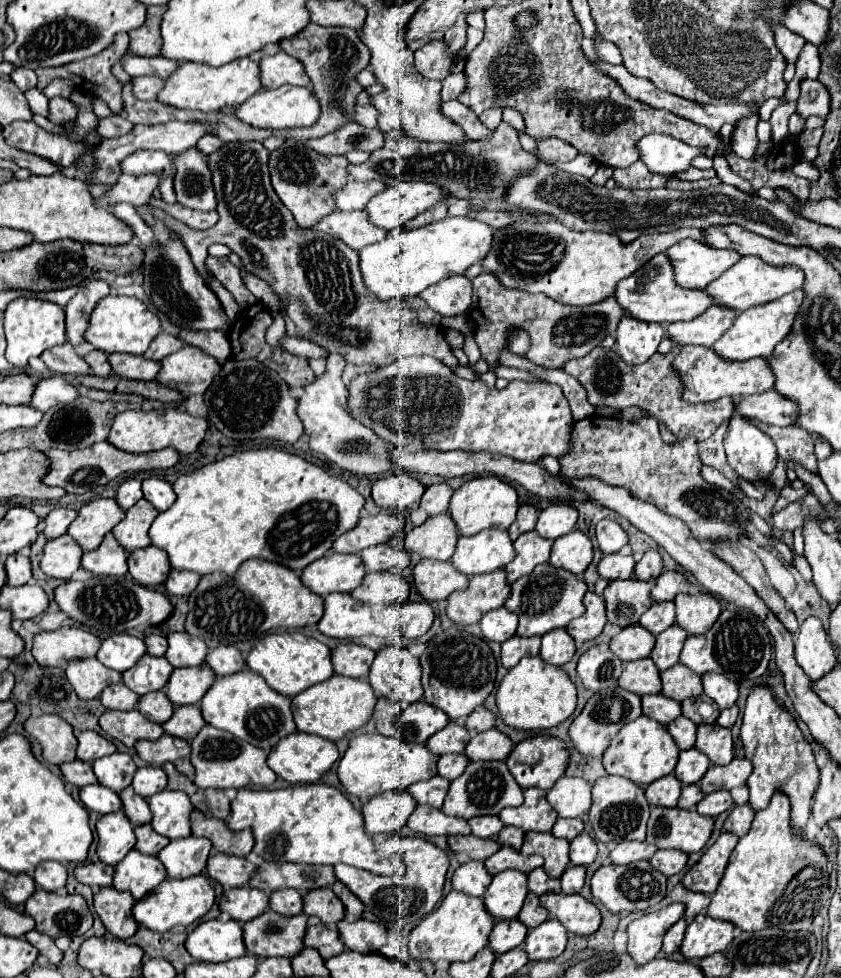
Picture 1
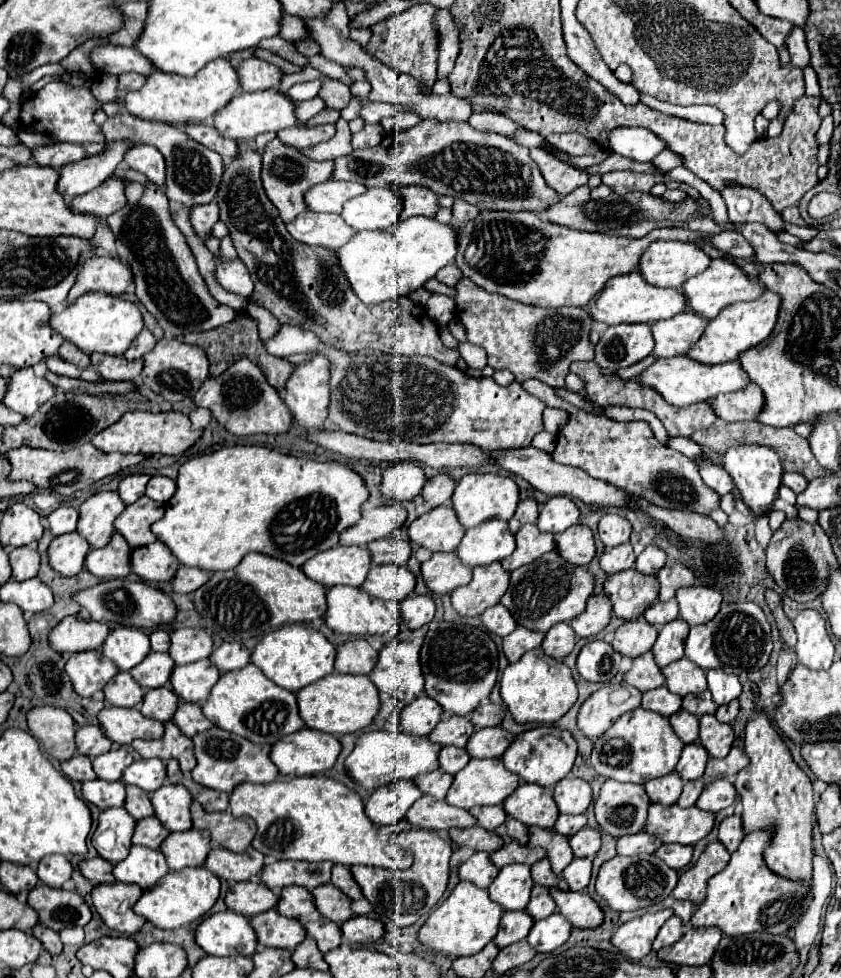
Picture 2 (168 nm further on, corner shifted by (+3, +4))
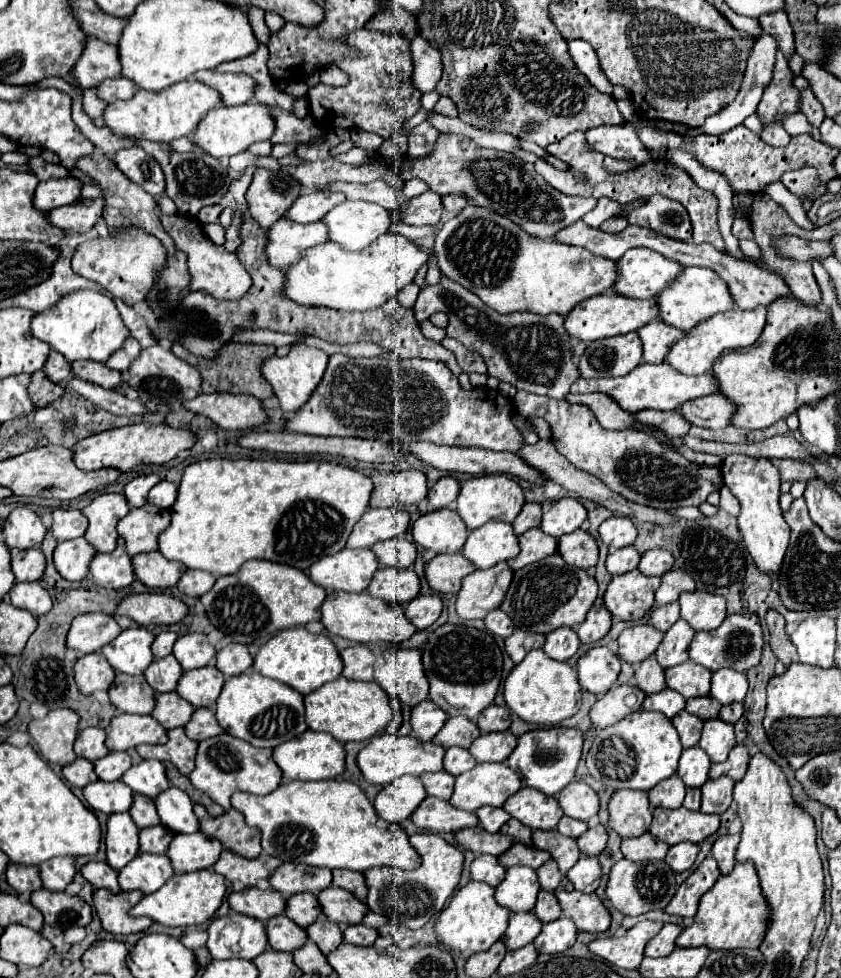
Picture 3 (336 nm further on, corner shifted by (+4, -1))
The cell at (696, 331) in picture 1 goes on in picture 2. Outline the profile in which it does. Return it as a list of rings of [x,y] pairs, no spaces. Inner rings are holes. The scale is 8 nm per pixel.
[[[680,312],[678,316],[654,322],[652,336],[654,336],[654,356],[656,358],[670,358],[686,354],[686,350],[702,336],[708,320],[696,316],[694,312]]]

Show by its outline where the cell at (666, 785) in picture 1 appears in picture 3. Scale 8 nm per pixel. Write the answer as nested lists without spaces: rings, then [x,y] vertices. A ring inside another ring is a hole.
[[[673,775],[673,777],[657,783],[653,789],[649,789],[651,807],[677,809],[677,807],[681,807],[685,791],[687,791],[685,783],[679,779],[679,775]]]

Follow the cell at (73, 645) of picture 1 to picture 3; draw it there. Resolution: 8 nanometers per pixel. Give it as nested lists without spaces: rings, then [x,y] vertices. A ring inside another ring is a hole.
[[[85,613],[79,615],[67,633],[67,649],[85,653],[95,653],[107,643],[111,643],[121,633],[121,627],[111,615]]]

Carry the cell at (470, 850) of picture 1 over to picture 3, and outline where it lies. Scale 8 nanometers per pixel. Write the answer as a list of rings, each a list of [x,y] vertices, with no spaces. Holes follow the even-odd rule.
[[[479,825],[473,827],[473,829],[461,829],[461,831],[457,831],[455,839],[457,839],[457,843],[463,849],[489,853],[489,855],[495,855],[495,857],[499,857],[503,851],[507,851],[509,845],[513,843],[511,837],[505,837],[501,833],[489,833],[489,831],[481,829]]]

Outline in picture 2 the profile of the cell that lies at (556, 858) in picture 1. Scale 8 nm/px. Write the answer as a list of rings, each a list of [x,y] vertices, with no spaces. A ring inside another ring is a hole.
[[[538,826],[530,828],[530,842],[528,846],[542,846],[548,850],[548,860],[552,864],[552,870],[560,874],[574,858],[572,848],[568,844],[568,838],[554,832],[554,830],[544,830]]]

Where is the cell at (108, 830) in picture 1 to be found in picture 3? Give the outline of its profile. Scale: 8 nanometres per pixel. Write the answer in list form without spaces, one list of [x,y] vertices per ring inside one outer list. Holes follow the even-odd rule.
[[[115,813],[107,819],[107,835],[105,835],[105,849],[107,849],[107,863],[113,865],[115,871],[123,869],[137,853],[137,835],[139,829],[133,825],[129,813]]]

